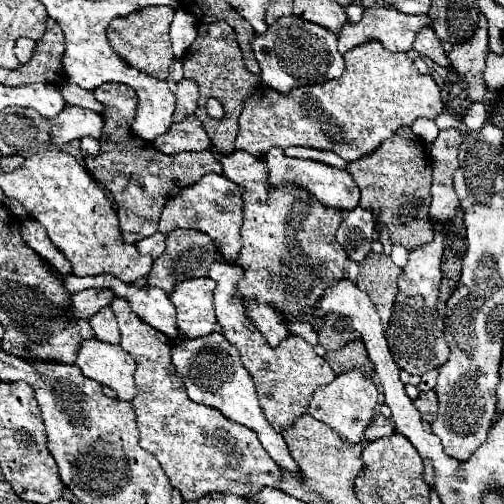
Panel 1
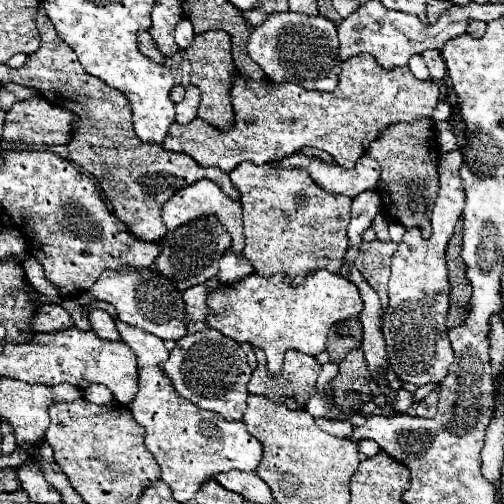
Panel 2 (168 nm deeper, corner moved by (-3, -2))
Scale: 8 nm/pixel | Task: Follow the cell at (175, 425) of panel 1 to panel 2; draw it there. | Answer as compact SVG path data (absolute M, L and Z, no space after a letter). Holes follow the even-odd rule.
M116 320L116 328L120 338L136 352L140 366L140 390L128 408L134 420L146 430L144 444L156 458L162 470L162 482L168 484L174 498L178 502L192 500L200 486L220 472L256 472L262 456L260 440L256 440L242 422L228 422L214 412L204 412L172 388L168 376L164 376L164 368L160 368L170 352L158 336L140 332L140 328L132 328L120 320Z

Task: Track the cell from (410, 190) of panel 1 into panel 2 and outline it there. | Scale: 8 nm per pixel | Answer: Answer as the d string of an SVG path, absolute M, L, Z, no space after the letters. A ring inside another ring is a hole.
M418 120L412 124L400 122L388 126L378 140L374 140L366 152L372 156L380 168L380 180L376 184L376 192L382 200L382 216L392 222L400 222L406 228L420 228L422 236L430 236L430 214L434 208L434 200L438 194L438 146L432 130L432 120Z

